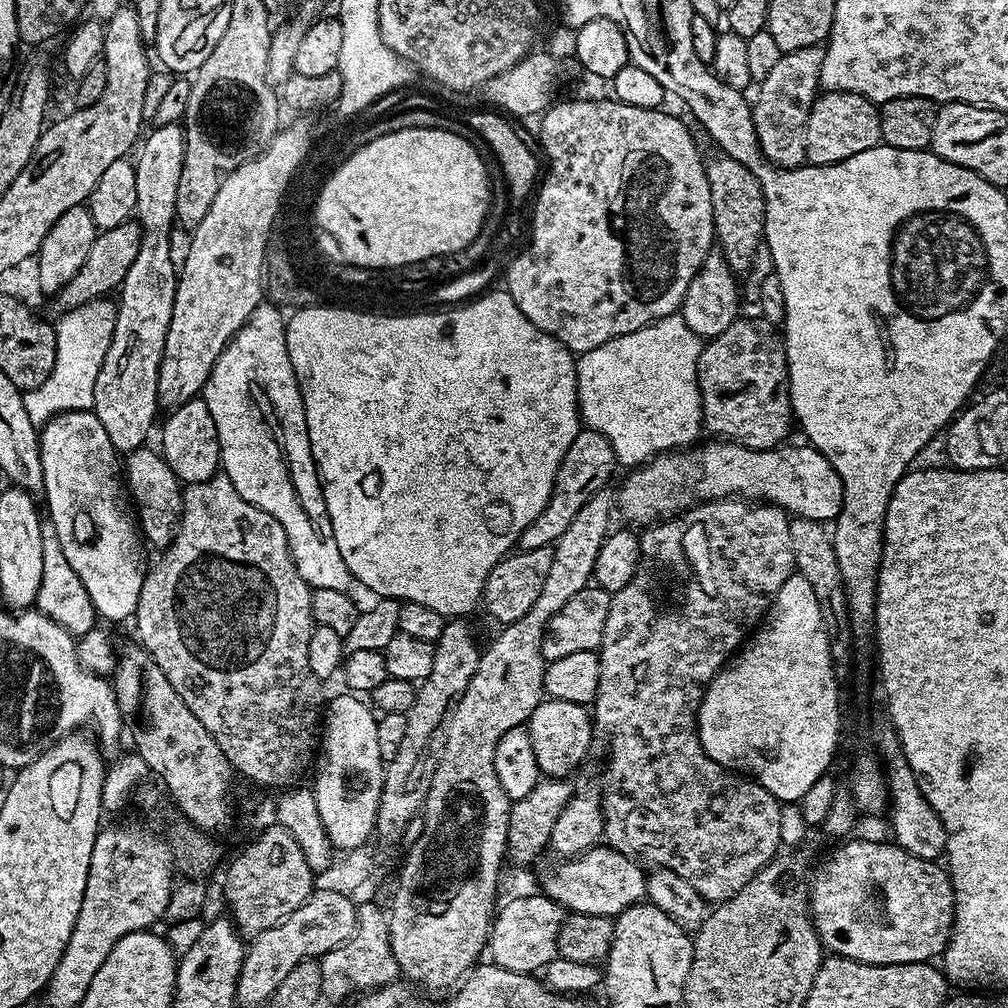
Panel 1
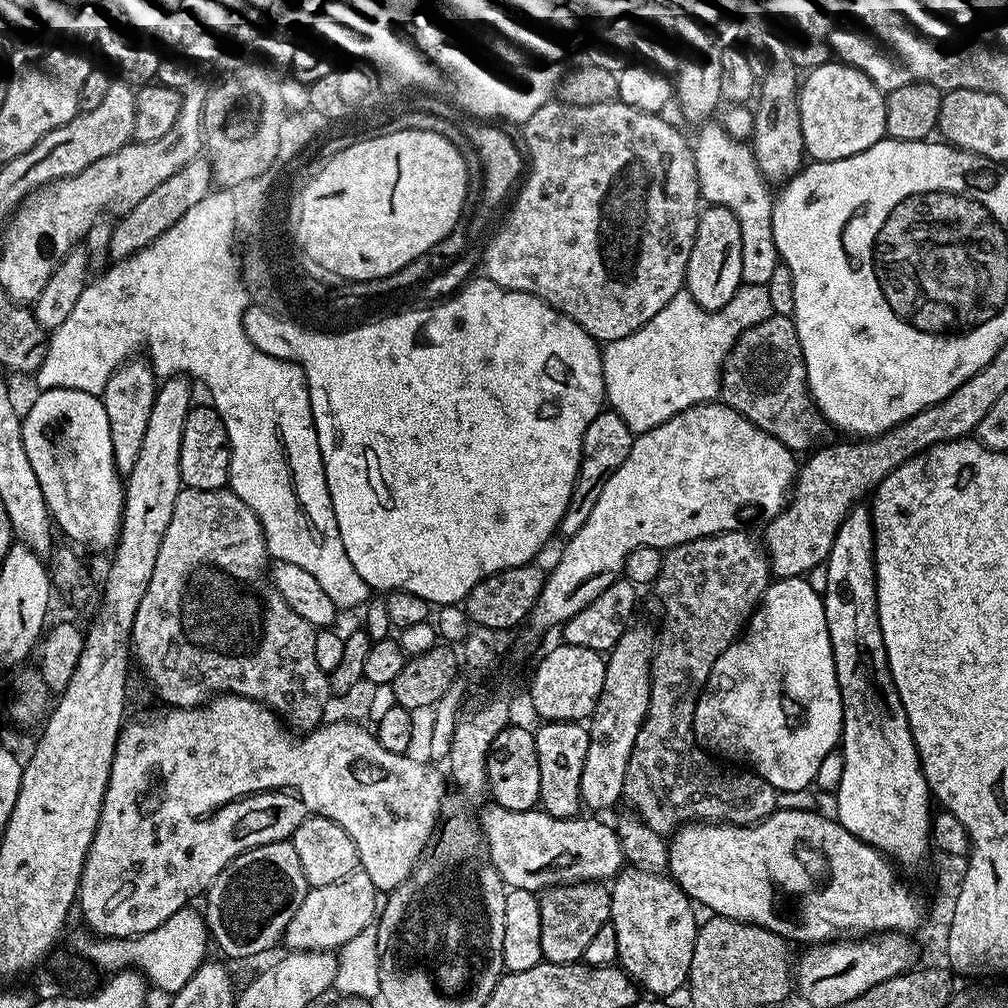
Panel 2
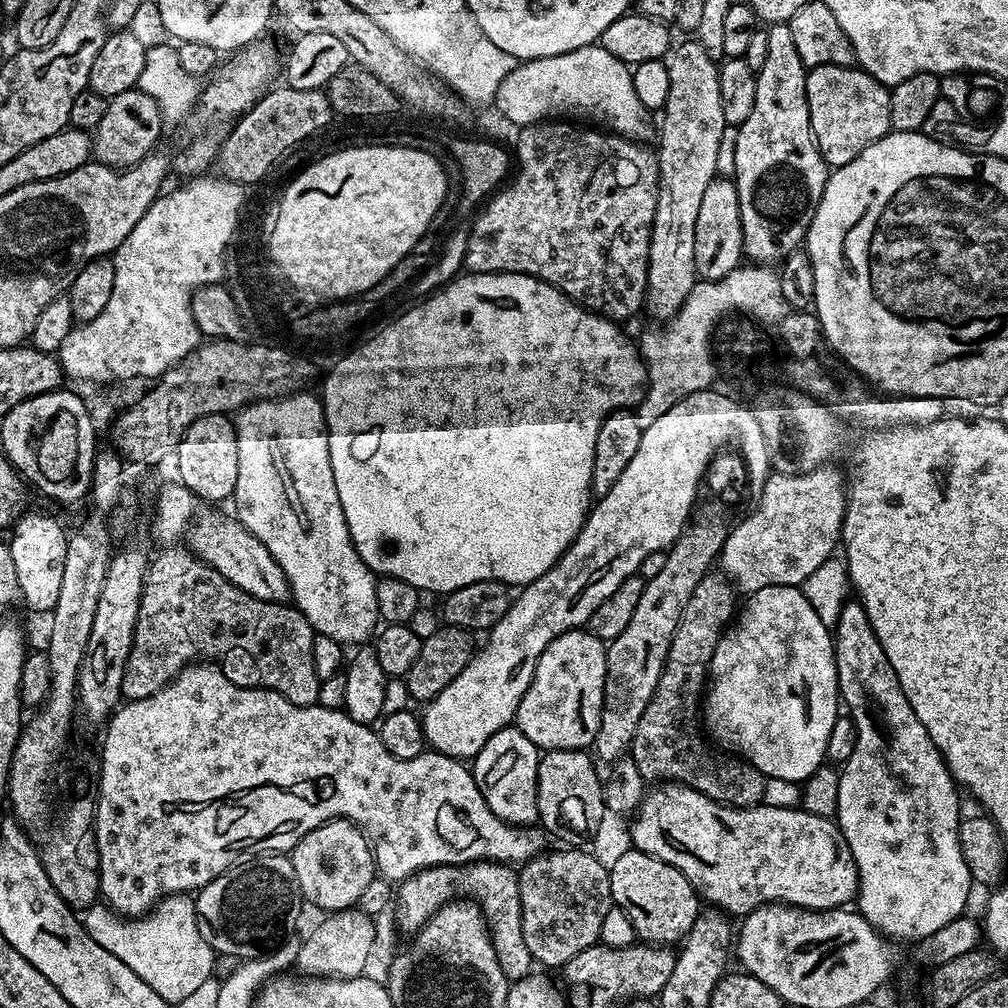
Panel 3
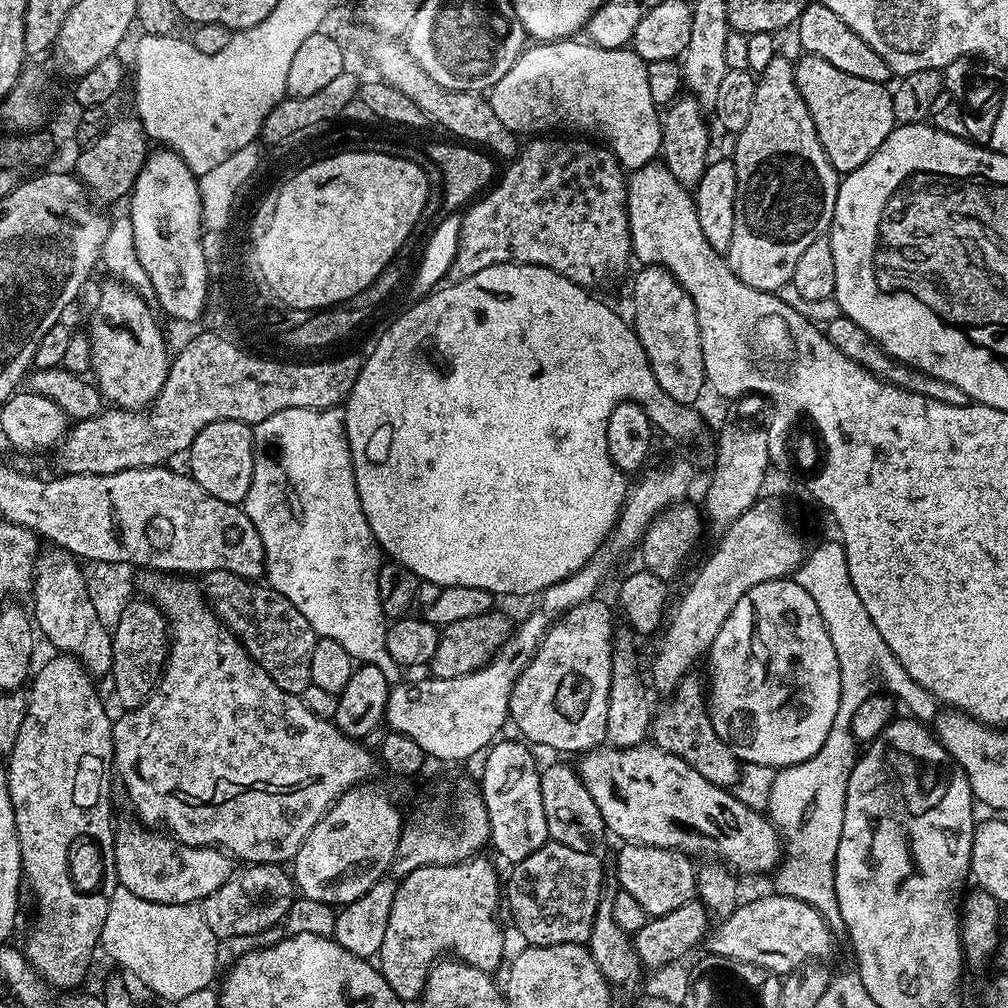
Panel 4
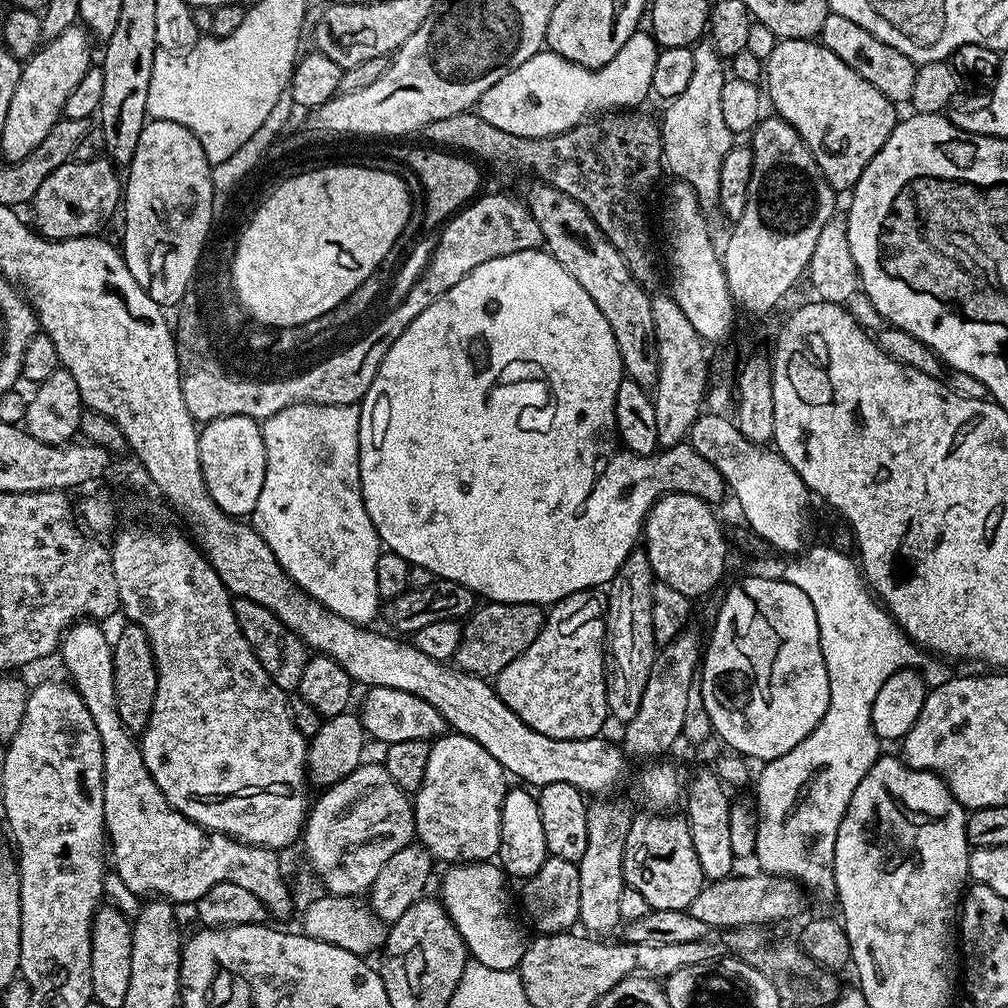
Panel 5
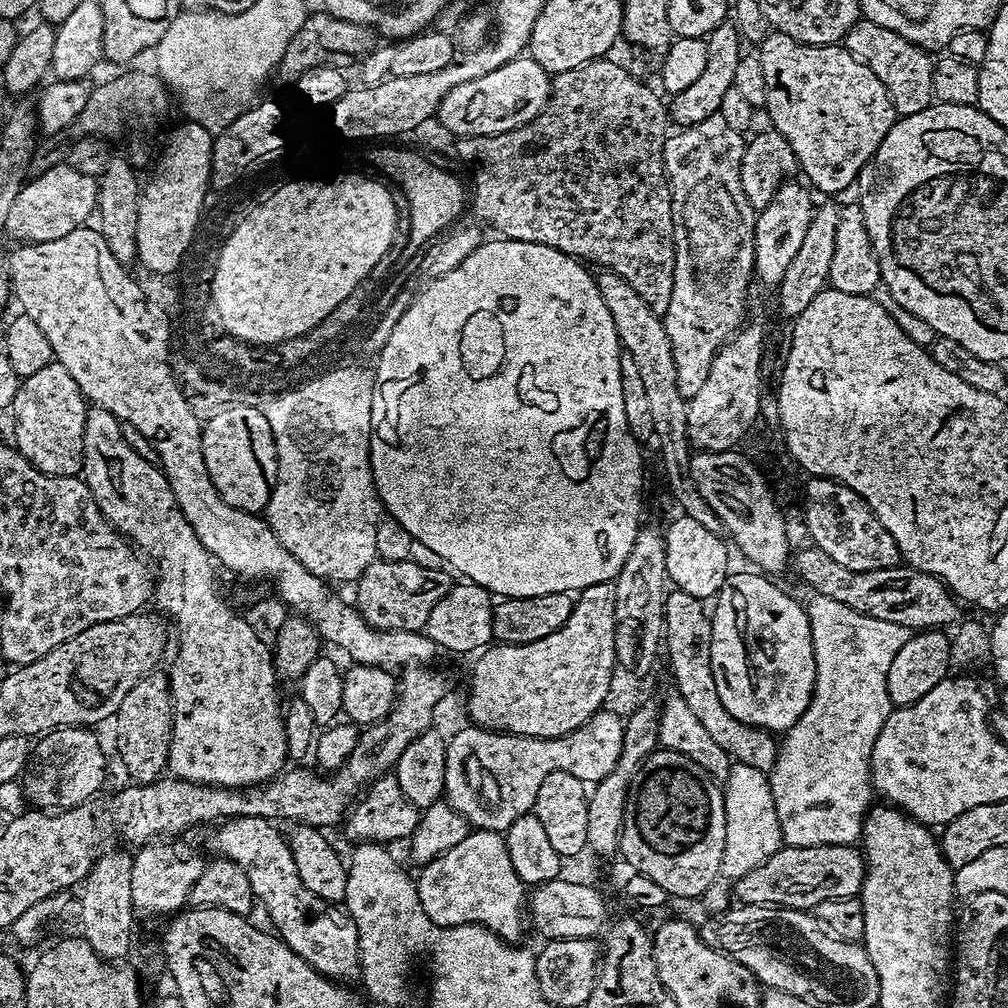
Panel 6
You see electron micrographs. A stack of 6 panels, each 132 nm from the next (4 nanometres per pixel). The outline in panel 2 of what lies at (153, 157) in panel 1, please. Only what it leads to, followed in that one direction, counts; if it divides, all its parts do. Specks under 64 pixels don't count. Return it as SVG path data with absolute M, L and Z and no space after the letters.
M129 358L110 374L102 393L106 406L106 419L110 422L110 446L114 446L114 466L121 477L127 478L138 462L142 450L142 438L146 435L146 422L150 418L150 406L154 406L157 377L151 364L144 358Z

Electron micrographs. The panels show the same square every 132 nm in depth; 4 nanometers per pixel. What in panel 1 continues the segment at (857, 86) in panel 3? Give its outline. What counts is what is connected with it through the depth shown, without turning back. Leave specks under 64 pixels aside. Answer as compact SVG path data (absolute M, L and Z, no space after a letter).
M824 92L812 104L806 126L806 154L809 164L842 162L862 150L870 150L881 143L880 110L865 96L853 92Z

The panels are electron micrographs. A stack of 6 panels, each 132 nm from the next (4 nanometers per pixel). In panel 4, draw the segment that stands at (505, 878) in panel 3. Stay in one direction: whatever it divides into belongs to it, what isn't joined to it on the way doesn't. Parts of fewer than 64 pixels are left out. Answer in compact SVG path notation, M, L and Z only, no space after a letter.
M484 854L471 856L457 864L446 866L422 866L414 870L397 883L394 902L390 907L386 934L378 953L378 967L386 978L390 990L399 1000L405 1002L419 1001L424 992L428 971L437 960L445 954L451 954L465 964L482 966L484 971L492 974L504 960L504 932L500 929L500 920L496 911L502 908L502 876L484 857Z

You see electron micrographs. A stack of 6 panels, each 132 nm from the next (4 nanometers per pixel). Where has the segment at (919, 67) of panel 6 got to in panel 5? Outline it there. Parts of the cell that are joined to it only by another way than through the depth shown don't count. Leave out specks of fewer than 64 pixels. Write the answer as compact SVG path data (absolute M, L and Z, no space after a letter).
M829 11L822 24L818 40L826 50L830 50L830 54L838 54L838 58L842 58L842 62L846 62L850 70L862 74L862 78L866 78L870 86L882 90L887 100L897 106L909 103L910 90L914 90L914 74L918 65L910 58L906 58L902 50L894 50L894 46L886 46L886 42L874 38L870 30L862 30L858 22L850 22L850 18L842 18L842 14L833 11Z

